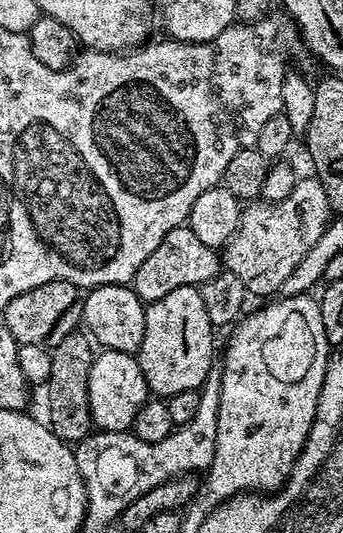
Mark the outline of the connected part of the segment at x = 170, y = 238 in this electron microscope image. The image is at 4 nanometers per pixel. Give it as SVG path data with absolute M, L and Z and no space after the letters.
M182 224L169 231L161 239L157 249L137 267L133 288L144 303L150 303L157 299L165 299L165 295L169 295L169 291L177 291L177 287L204 285L219 272L221 272L220 254L205 243L201 243L201 239L197 239L197 235L193 235L193 231L186 224Z

